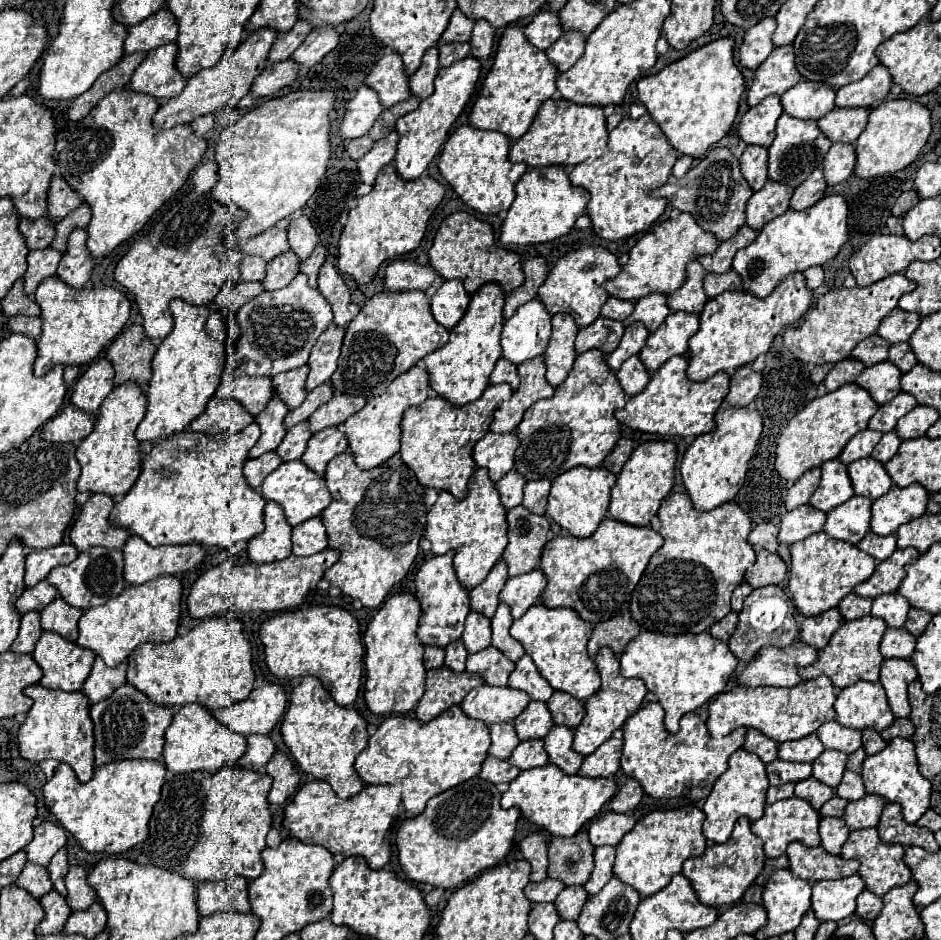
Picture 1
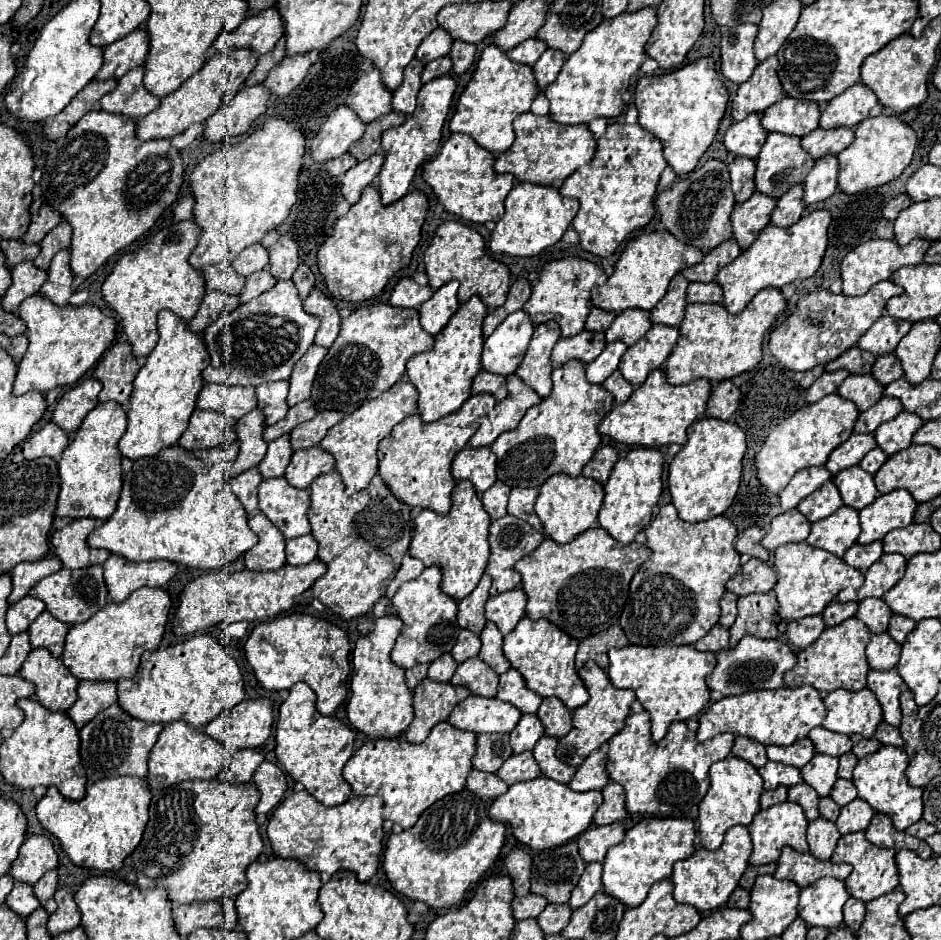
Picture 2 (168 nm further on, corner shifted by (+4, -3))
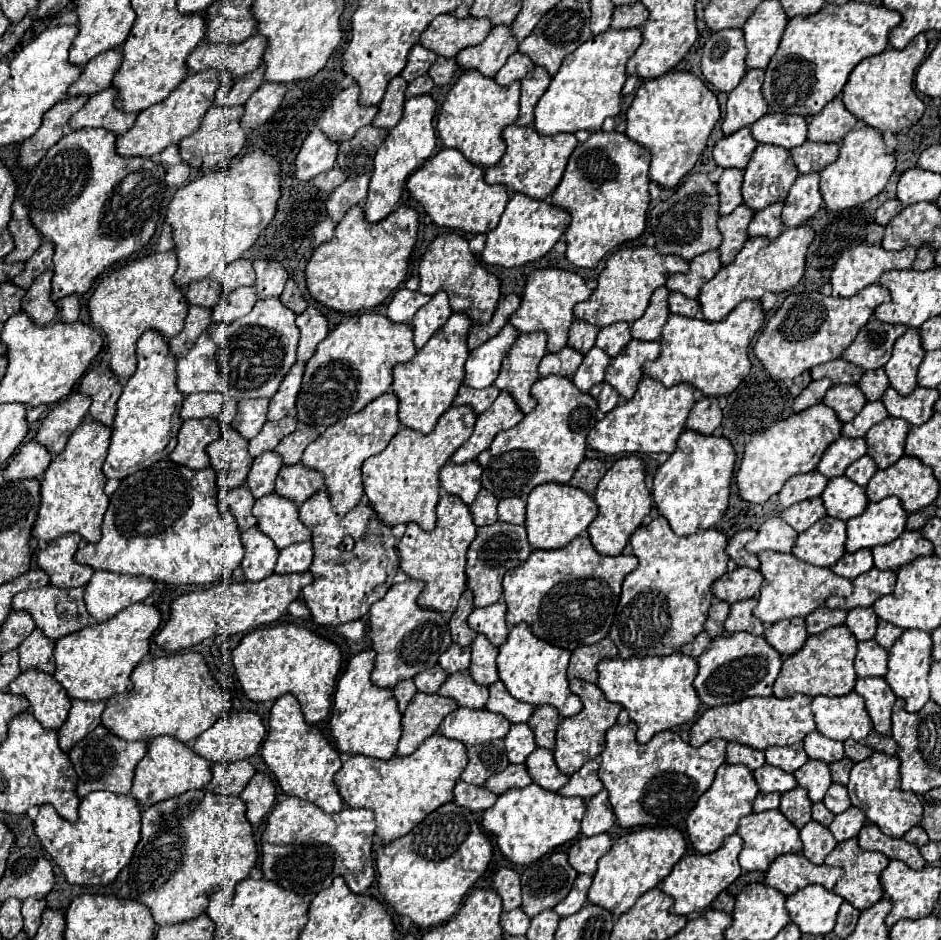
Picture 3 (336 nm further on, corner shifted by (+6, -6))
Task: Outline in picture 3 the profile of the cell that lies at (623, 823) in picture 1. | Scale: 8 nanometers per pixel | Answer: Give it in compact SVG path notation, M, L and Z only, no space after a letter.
M600 833L600 835L592 835L592 837L580 837L568 851L570 865L578 873L594 875L598 859L610 849L610 845L612 845L612 839L608 833Z

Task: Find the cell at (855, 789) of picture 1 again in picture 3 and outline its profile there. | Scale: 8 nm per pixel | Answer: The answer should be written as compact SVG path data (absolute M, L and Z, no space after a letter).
M832 783L830 789L826 791L826 797L824 797L824 805L836 815L836 813L844 813L852 803L850 803L850 797L848 797L848 789L846 785L838 785L838 783Z

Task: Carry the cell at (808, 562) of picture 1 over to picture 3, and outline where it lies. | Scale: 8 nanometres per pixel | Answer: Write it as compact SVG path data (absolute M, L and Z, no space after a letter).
M762 551L760 557L760 573L764 575L764 585L758 595L758 607L754 615L762 623L778 623L782 619L792 617L808 617L814 609L822 607L824 601L832 595L848 597L852 593L852 581L836 575L832 569L818 567L796 559L792 553L778 553L778 551Z

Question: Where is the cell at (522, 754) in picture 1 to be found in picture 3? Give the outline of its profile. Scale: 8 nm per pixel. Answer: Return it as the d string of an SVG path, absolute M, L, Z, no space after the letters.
M508 765L502 773L498 775L492 775L488 781L486 781L486 787L496 793L496 795L502 795L504 791L512 789L512 787L526 787L530 785L532 779L528 775L528 769L526 765Z

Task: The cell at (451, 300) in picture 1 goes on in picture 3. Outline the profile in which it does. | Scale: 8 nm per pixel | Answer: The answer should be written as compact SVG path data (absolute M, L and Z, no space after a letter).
M438 291L418 315L414 315L412 329L414 329L414 345L420 349L452 315L452 309L448 305L446 291Z

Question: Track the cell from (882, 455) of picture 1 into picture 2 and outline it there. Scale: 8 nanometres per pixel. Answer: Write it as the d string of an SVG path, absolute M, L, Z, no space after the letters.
M876 446L876 448L872 448L864 458L862 458L862 462L860 462L860 468L862 470L866 470L866 472L870 472L870 474L876 474L878 472L878 468L886 462L886 454Z

